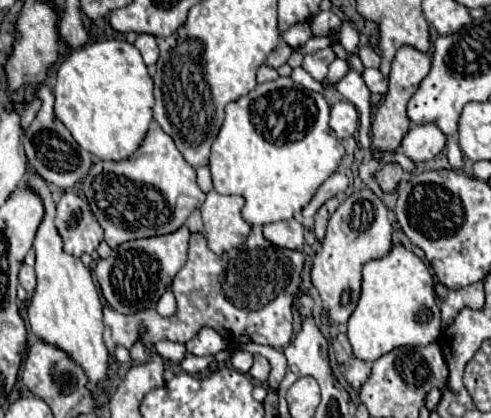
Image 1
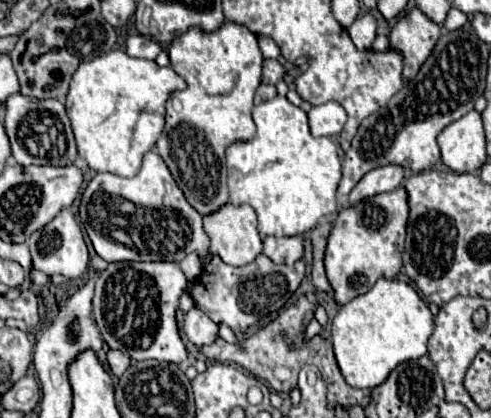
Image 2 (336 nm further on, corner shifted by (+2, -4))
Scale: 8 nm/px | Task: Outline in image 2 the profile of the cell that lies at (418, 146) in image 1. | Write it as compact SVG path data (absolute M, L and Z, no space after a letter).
M385 165L369 171L349 193L349 205L357 205L357 201L397 189L403 181L403 175L405 171L399 165Z

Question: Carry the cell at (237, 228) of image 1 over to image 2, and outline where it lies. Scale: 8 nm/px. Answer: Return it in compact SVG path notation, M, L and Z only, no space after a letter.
M227 203L219 211L205 215L203 227L211 239L211 253L219 255L227 265L233 265L233 267L247 265L263 251L263 243L257 231L257 215L255 215L255 209L251 209L251 205L235 207Z

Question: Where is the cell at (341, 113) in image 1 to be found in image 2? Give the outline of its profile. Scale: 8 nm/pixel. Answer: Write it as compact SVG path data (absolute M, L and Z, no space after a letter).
M327 101L323 105L313 107L309 113L309 129L313 137L331 137L341 133L345 121L347 121L347 113L345 109L337 103L337 101Z

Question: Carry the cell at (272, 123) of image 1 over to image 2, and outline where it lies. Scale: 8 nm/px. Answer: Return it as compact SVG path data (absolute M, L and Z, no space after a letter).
M285 97L263 101L253 109L257 133L247 143L227 149L227 185L231 205L251 205L259 217L261 237L287 237L309 233L321 217L337 211L337 185L341 161L329 137L315 139L309 131L307 113Z

